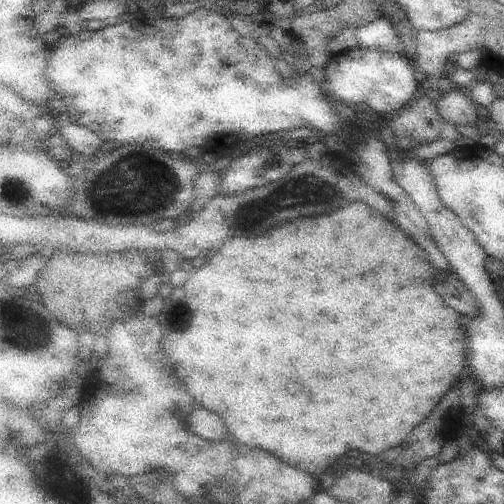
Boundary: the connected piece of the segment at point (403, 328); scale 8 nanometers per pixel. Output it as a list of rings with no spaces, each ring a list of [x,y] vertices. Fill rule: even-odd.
[[[354,202],[354,204],[348,204],[348,206],[344,206],[344,208],[339,207],[338,210],[330,212],[330,214],[320,214],[320,216],[316,216],[316,218],[298,218],[298,220],[294,220],[294,222],[286,222],[286,224],[282,224],[282,226],[274,226],[274,228],[268,230],[266,234],[246,237],[240,236],[224,241],[224,244],[221,244],[220,250],[217,251],[215,255],[212,255],[212,258],[209,258],[202,267],[190,273],[184,286],[173,287],[171,295],[165,298],[166,306],[164,306],[162,314],[156,318],[158,322],[160,322],[160,326],[162,326],[162,330],[164,330],[162,348],[164,348],[164,352],[168,352],[168,354],[172,356],[172,360],[174,360],[174,364],[176,364],[176,372],[178,372],[180,378],[186,382],[188,392],[190,392],[202,406],[206,406],[208,410],[216,412],[216,414],[226,422],[226,426],[228,426],[228,430],[230,430],[232,436],[236,436],[236,438],[238,438],[242,444],[246,444],[248,448],[258,446],[258,448],[268,450],[270,454],[274,454],[274,456],[280,458],[282,462],[288,462],[290,466],[302,468],[304,472],[311,474],[315,479],[320,481],[324,475],[331,471],[331,468],[328,468],[328,466],[332,466],[332,464],[334,464],[342,454],[346,454],[348,450],[354,450],[354,448],[356,448],[356,450],[364,453],[367,459],[370,459],[375,455],[381,454],[384,450],[390,450],[390,448],[394,448],[395,446],[400,447],[408,436],[412,434],[412,431],[430,416],[430,413],[436,408],[436,405],[442,400],[442,397],[448,390],[456,385],[468,371],[469,336],[467,335],[467,328],[464,322],[465,317],[461,312],[450,308],[450,306],[438,296],[438,292],[434,290],[434,278],[436,278],[436,276],[434,276],[435,268],[428,258],[428,254],[426,254],[420,246],[416,246],[416,242],[398,226],[398,223],[388,220],[388,218],[384,218],[384,216],[380,216],[376,210],[372,210],[372,208],[370,208],[368,204],[364,204],[364,202]]]

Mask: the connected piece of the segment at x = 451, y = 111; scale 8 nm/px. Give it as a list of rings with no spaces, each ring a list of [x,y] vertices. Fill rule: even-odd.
[[[448,84],[448,92],[440,92],[442,98],[436,101],[440,116],[454,126],[470,129],[474,124],[484,122],[476,113],[476,104],[471,97],[465,96],[458,88]]]

